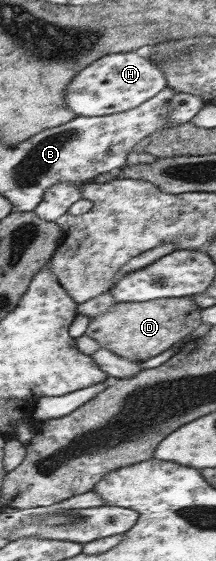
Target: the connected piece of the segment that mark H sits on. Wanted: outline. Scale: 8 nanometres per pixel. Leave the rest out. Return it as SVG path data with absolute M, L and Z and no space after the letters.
M144 52L112 53L92 62L79 75L76 75L75 79L72 79L72 83L67 89L67 105L68 109L72 109L78 116L107 116L113 113L127 112L129 109L147 103L166 87L167 77L164 76L164 72L150 59L147 59Z

